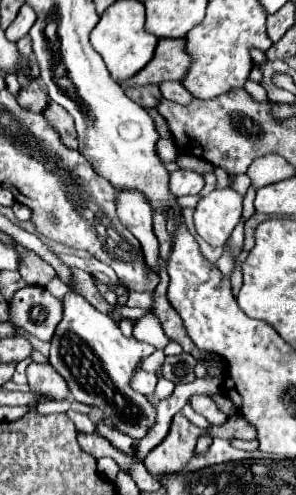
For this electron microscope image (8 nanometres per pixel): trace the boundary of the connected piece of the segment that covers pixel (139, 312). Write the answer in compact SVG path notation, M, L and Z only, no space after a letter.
M115 307L117 311L113 313L113 319L119 319L119 315L125 315L125 318L139 319L147 313L153 313L152 309L144 309L140 307Z

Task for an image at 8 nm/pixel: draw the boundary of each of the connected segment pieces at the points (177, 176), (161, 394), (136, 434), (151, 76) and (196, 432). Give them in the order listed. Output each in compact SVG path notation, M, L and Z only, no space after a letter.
M181 171L169 175L169 189L173 195L197 195L203 189L203 177L193 171Z
M159 379L159 383L157 383L157 387L155 387L155 397L159 399L159 401L163 401L163 399L169 399L171 395L173 395L173 389L175 389L175 383L171 383L169 379Z
M69 291L61 303L63 319L51 339L51 365L57 373L63 375L75 401L101 409L111 427L139 441L155 423L155 407L145 395L129 389L129 379L139 361L149 357L155 347L127 339L121 333L117 321L97 311L85 297L75 291Z
M159 39L155 49L153 61L139 71L127 85L149 85L149 83L163 83L163 81L181 81L193 65L191 55L187 53L185 39Z
M177 413L173 417L173 425L169 435L159 443L145 459L145 467L153 477L159 473L179 473L185 469L189 459L193 457L197 439L205 435L205 431L193 425L185 415Z

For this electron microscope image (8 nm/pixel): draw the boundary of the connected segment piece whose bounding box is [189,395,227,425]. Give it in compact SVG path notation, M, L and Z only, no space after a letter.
M203 395L191 397L189 403L191 403L193 411L199 413L199 415L203 415L211 425L223 425L223 423L227 421L227 415L221 413L221 411L217 409L217 405L213 403L213 399L209 399L209 397L203 397Z

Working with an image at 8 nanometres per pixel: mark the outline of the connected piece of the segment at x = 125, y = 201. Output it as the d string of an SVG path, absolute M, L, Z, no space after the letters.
M115 189L115 207L117 207L119 221L143 245L147 265L153 271L159 271L159 265L157 265L159 245L157 245L157 237L153 235L153 227L151 227L153 209L151 209L151 205L147 205L147 197L143 197L143 193L135 193L135 189L133 191Z

